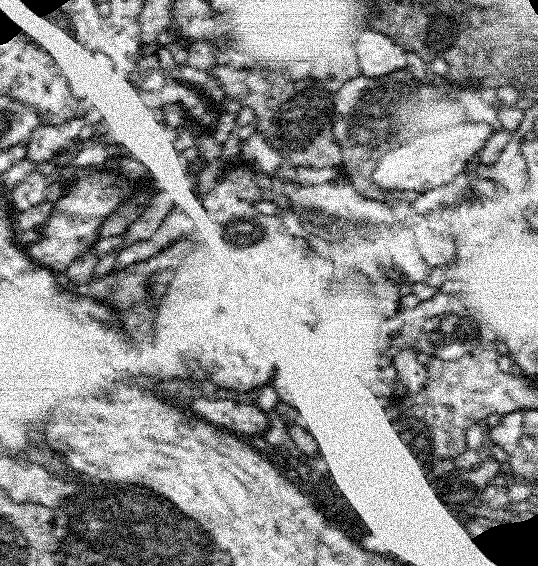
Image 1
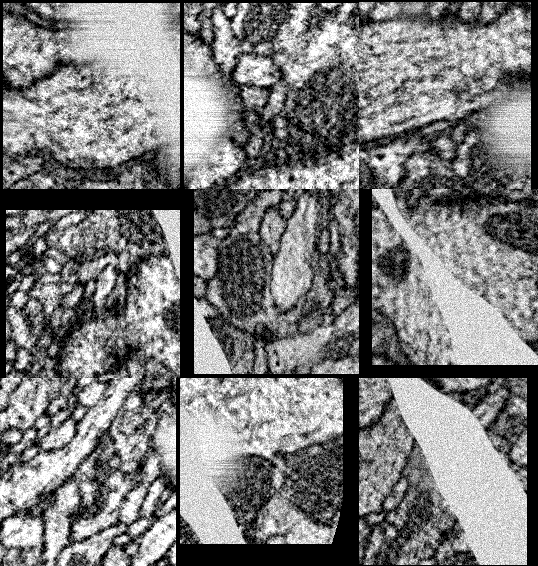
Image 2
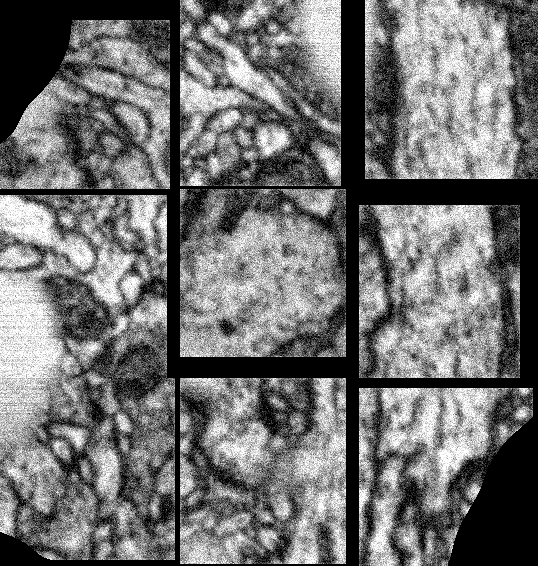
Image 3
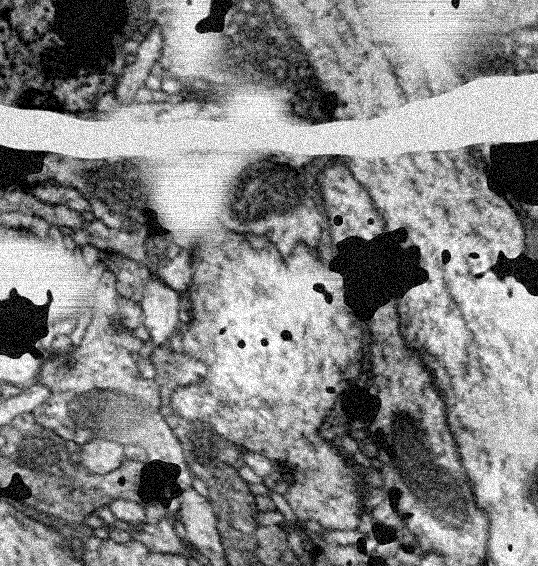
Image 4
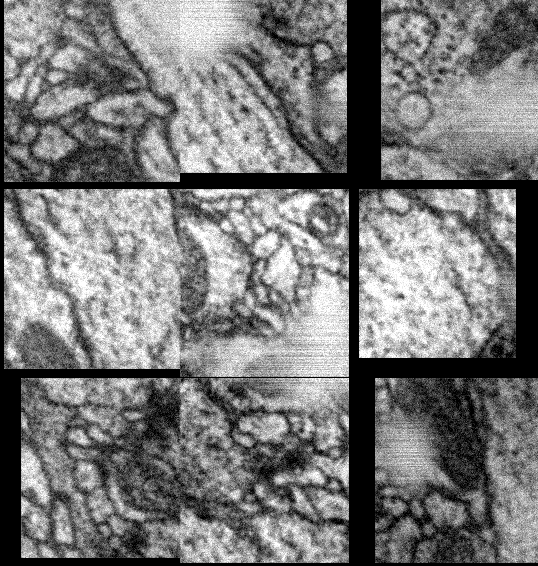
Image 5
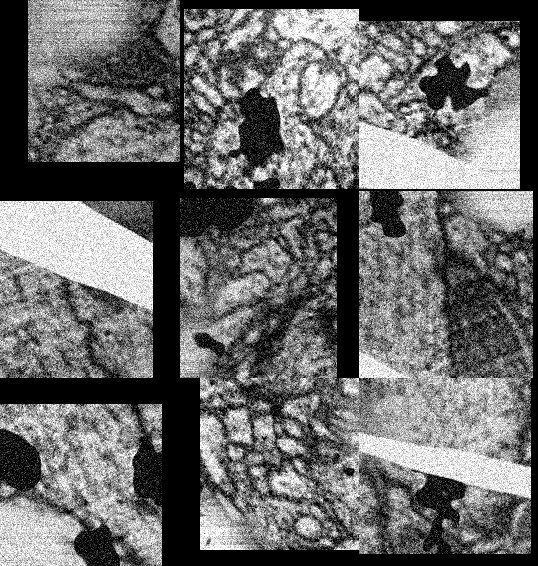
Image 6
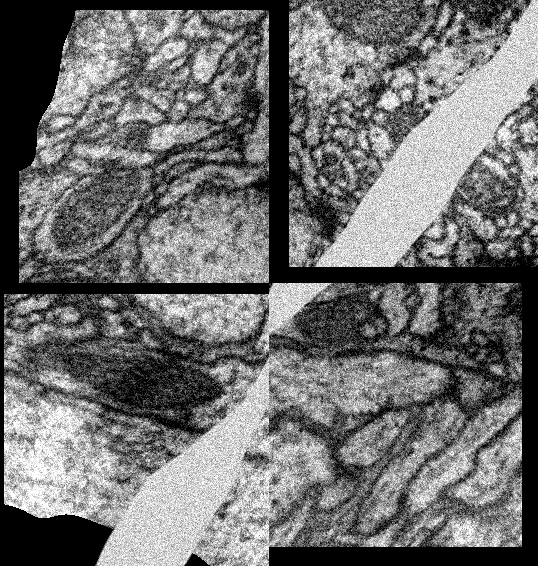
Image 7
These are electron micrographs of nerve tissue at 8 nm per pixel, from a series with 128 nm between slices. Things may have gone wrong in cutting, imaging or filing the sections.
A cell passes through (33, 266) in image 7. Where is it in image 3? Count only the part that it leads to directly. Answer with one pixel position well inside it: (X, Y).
(270, 539)

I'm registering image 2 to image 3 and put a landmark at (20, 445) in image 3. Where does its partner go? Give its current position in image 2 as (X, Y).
(382, 472)

